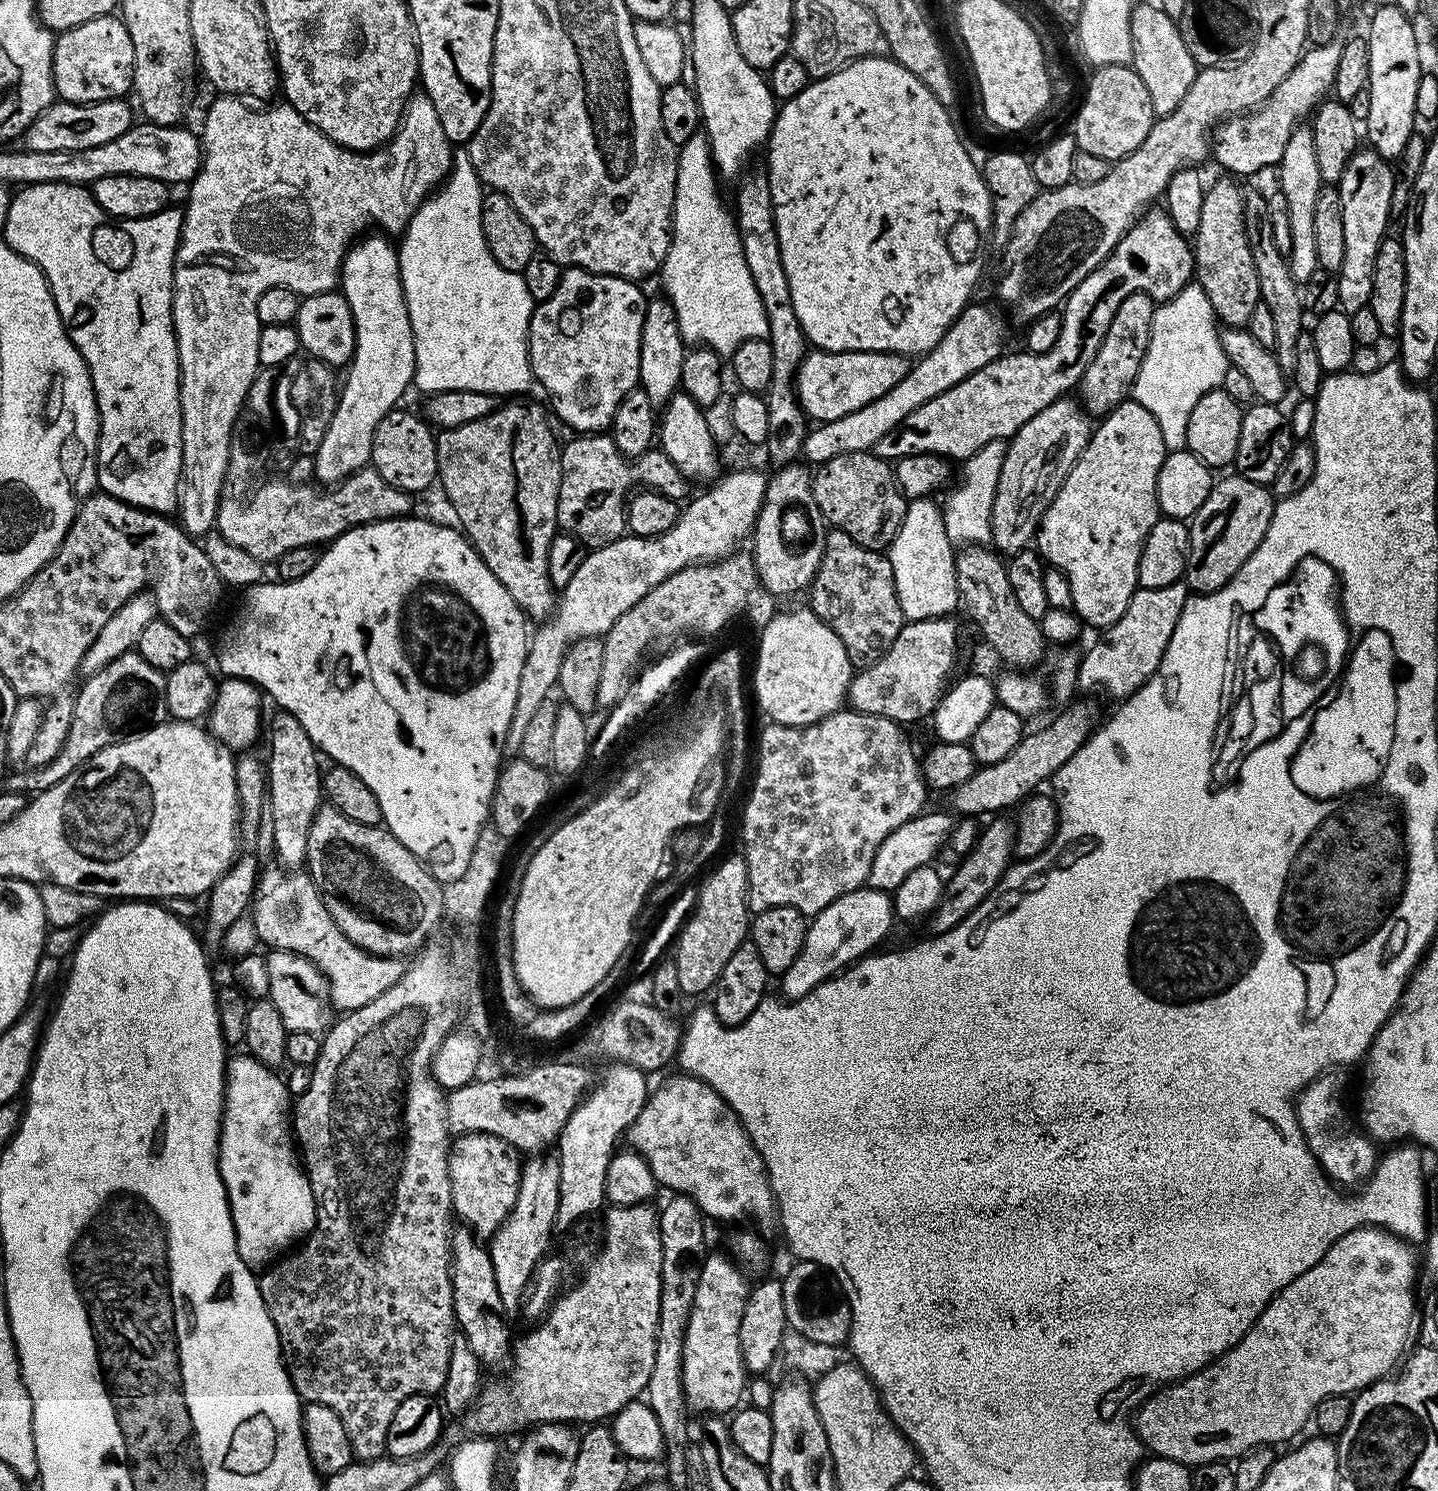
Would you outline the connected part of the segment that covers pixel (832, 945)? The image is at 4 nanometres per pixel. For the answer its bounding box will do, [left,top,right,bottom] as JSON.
[778,886,894,1000]

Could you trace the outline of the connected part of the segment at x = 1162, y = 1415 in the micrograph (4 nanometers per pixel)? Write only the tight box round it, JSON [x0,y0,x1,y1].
[1134,1228,1418,1466]

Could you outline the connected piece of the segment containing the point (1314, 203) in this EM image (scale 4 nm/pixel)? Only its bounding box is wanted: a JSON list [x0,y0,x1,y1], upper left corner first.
[1278,126,1322,282]

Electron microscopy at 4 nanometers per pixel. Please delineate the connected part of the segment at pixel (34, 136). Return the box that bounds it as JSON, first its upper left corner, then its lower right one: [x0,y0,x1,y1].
[23,99,134,152]

